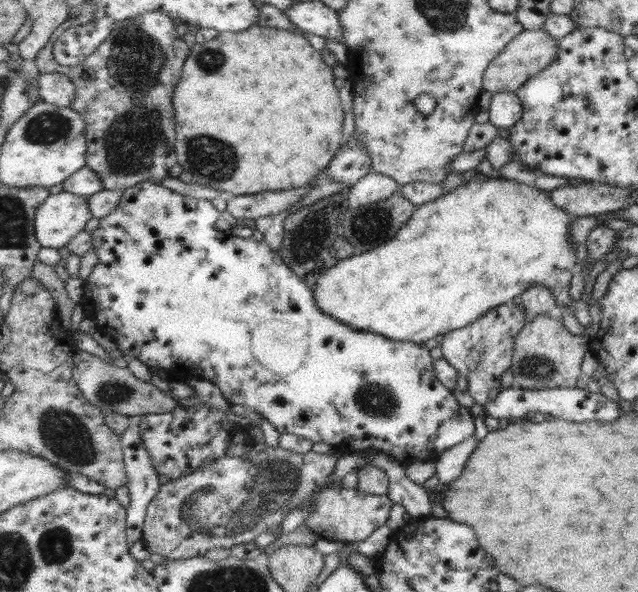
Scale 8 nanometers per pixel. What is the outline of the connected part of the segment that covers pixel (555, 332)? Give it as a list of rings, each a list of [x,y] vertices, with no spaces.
[[[557,314],[538,315],[525,324],[517,335],[512,373],[515,385],[526,389],[554,390],[556,388],[576,388],[582,373],[582,361],[589,354],[590,337],[573,335],[564,327]]]

